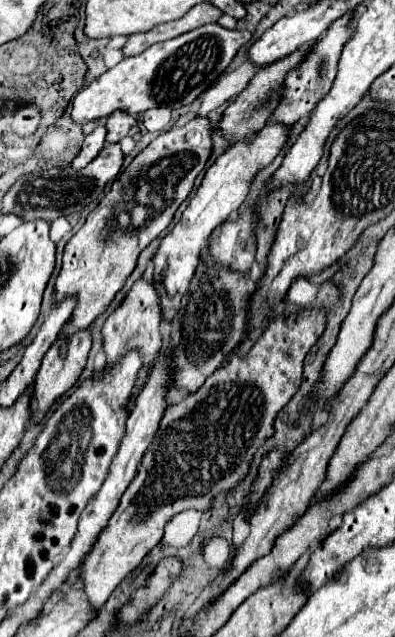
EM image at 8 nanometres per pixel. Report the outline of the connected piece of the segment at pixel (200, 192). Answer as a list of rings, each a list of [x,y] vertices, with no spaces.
[[[266,121],[266,125],[256,131],[250,141],[234,141],[232,147],[228,147],[216,163],[206,171],[202,185],[196,189],[194,197],[190,199],[186,211],[182,213],[182,219],[176,223],[176,227],[162,239],[156,255],[154,255],[154,279],[160,281],[164,287],[162,295],[162,317],[168,321],[172,315],[176,315],[178,307],[182,305],[182,297],[186,295],[190,281],[194,277],[194,271],[200,263],[200,255],[204,251],[204,245],[210,237],[210,233],[246,199],[250,191],[250,183],[262,171],[266,165],[274,161],[274,157],[286,147],[288,135],[292,127]]]

